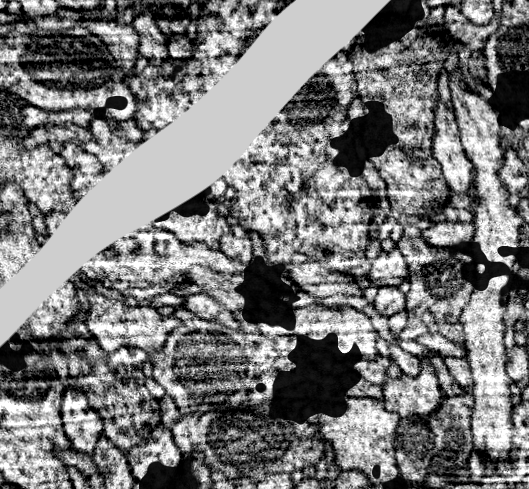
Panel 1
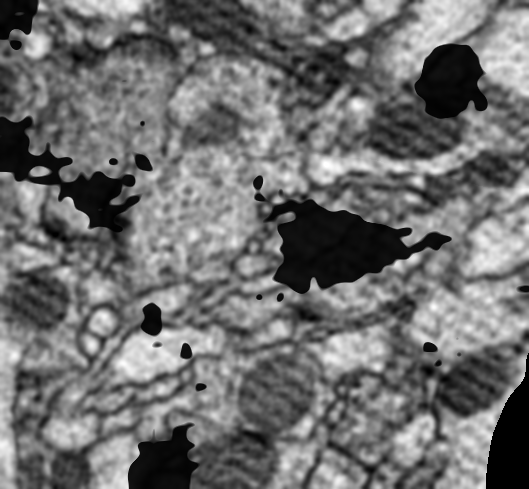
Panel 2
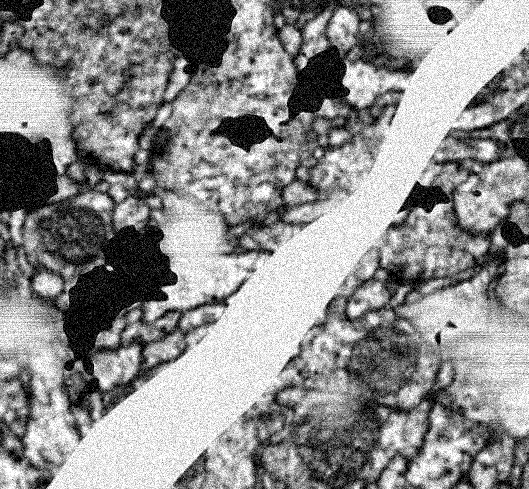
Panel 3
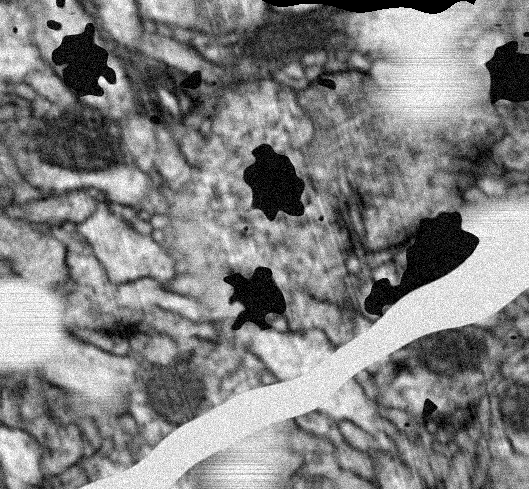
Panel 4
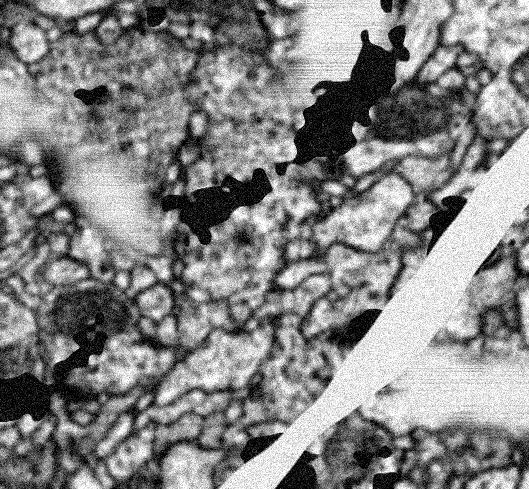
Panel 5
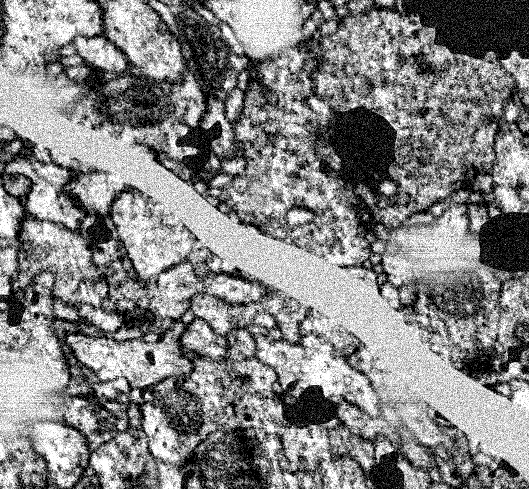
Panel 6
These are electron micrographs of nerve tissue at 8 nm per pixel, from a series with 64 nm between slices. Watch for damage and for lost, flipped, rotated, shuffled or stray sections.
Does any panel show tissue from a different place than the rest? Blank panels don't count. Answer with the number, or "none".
none

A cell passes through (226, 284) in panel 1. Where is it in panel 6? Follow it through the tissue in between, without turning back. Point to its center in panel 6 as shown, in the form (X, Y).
(222, 318)

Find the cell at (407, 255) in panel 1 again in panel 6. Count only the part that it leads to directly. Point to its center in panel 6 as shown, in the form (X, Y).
(452, 327)

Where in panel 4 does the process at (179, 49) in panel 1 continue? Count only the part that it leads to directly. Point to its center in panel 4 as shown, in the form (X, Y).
(190, 145)

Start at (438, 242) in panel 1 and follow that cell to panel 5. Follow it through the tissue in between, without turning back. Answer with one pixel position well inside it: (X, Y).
(63, 271)

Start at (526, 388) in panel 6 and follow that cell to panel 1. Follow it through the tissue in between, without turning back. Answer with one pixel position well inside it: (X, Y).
(518, 363)

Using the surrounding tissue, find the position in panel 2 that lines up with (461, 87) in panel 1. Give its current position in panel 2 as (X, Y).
(59, 118)

